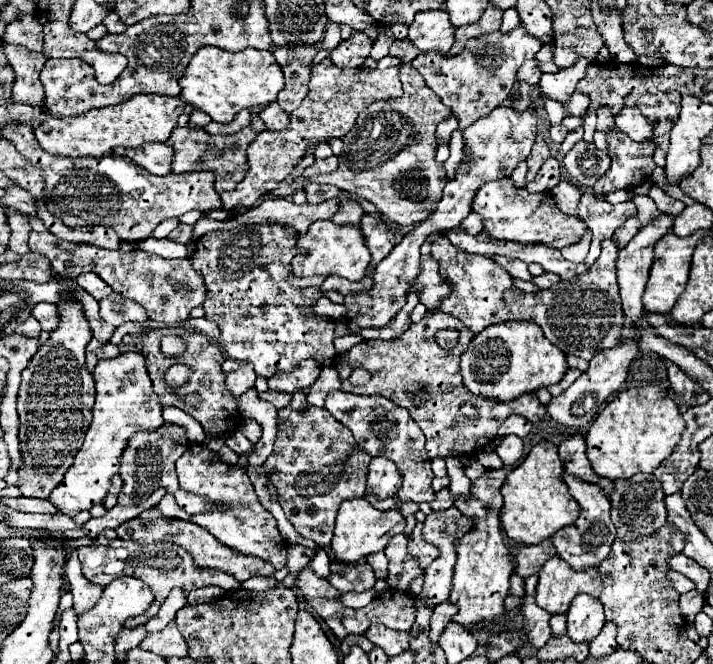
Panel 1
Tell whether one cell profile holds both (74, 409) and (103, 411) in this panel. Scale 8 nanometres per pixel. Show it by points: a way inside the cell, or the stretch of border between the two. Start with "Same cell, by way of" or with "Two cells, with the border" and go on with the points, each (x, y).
Two cells, with the border (56, 487), (58, 484), (61, 484), (66, 470), (73, 464), (74, 456), (82, 448), (86, 432), (93, 420), (95, 380), (92, 372)

